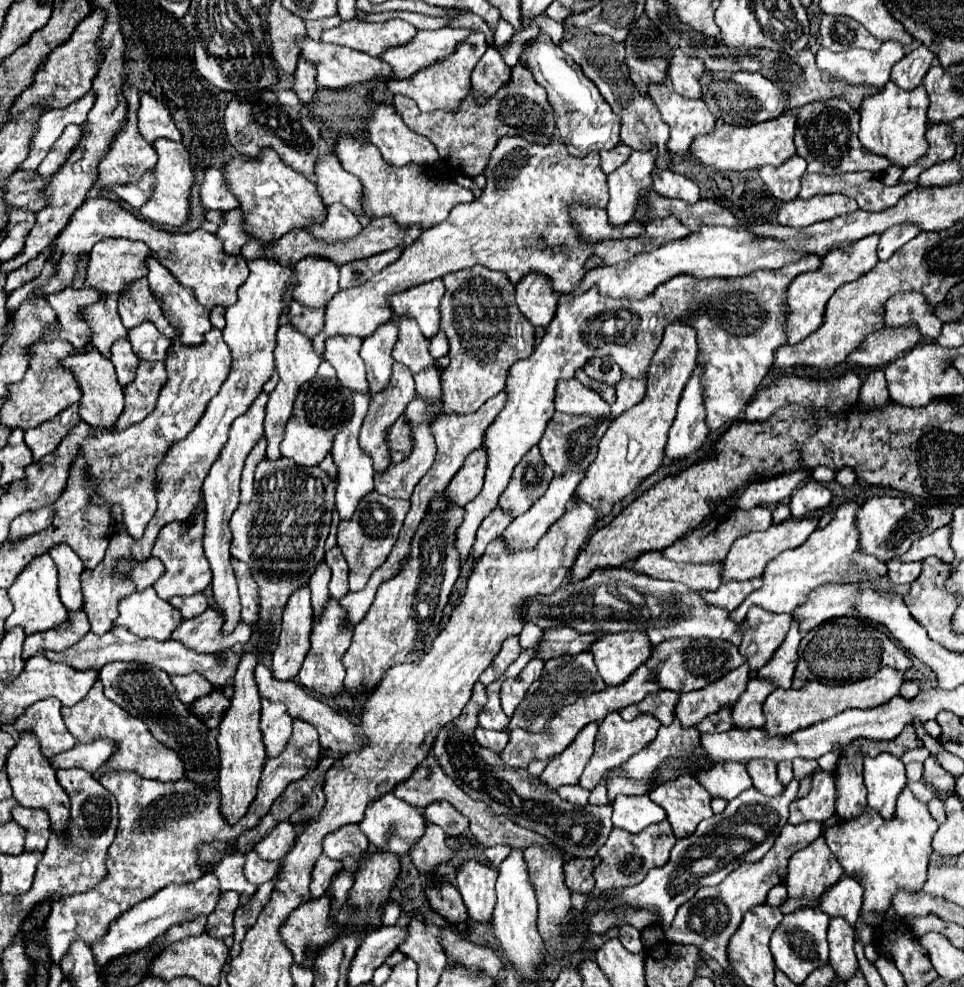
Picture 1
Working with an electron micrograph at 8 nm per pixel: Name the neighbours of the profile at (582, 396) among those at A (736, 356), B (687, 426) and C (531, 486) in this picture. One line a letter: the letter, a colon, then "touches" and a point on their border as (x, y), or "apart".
A: touches (555, 388)
B: apart
C: apart

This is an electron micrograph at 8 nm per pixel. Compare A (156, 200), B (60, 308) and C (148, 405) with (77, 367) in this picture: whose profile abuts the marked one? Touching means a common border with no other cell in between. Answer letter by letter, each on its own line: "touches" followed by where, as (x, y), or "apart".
A: apart
B: touches (82, 347)
C: touches (122, 411)

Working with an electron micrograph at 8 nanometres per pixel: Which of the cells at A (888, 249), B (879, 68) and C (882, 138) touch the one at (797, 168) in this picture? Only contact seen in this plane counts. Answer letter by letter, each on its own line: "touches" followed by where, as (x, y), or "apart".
A: apart
B: apart
C: apart

